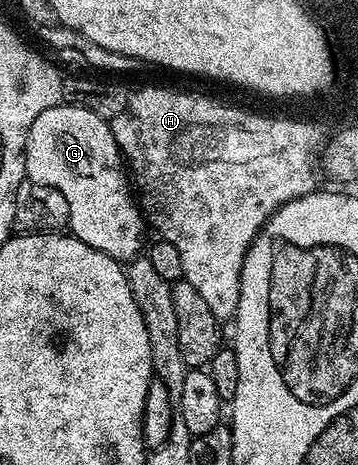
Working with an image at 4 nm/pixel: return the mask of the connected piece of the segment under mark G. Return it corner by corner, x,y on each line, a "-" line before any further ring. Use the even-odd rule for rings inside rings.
66,103
41,111
41,115
33,119
33,127
27,129
25,167
27,181
32,186
43,191
56,189
65,195
65,200
69,205
69,229
77,239
81,239
81,243
89,243
89,247
109,255
120,263
130,263
140,256
144,248
145,218
133,196
133,185
129,180
123,155
113,139
113,131
106,120
83,106

